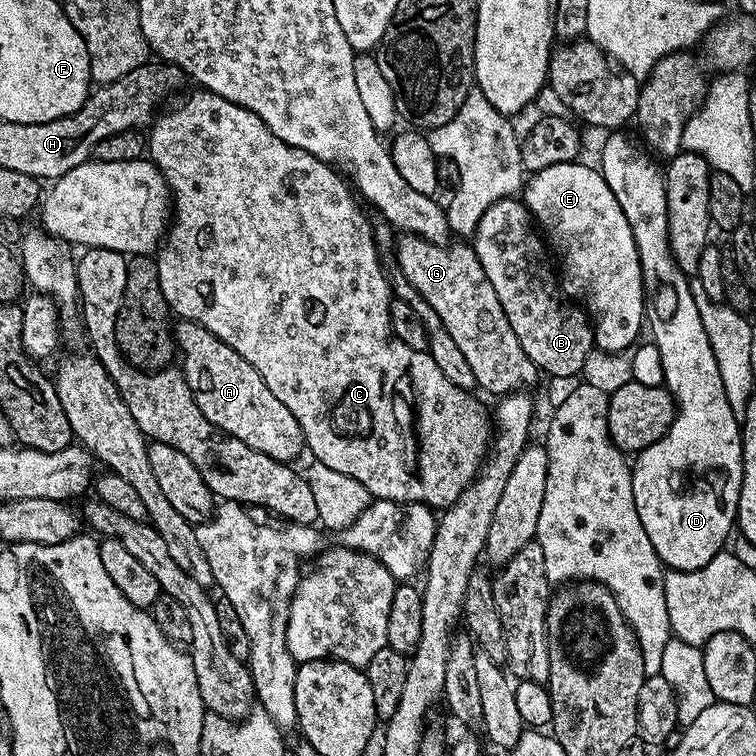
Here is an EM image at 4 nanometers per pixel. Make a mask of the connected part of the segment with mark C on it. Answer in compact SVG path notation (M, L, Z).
M195 91L181 104L174 105L169 112L161 111L150 125L152 133L149 131L146 136L147 159L164 175L171 192L170 223L154 256L158 266L158 282L162 282L162 294L169 309L180 320L201 324L210 334L226 342L226 346L242 354L242 358L246 358L246 362L250 362L250 366L262 374L262 382L270 386L270 394L274 394L274 398L278 398L278 402L282 402L282 406L286 406L286 410L298 418L307 451L312 451L319 463L330 466L330 470L338 470L338 474L358 478L358 482L362 482L362 486L366 486L366 490L378 500L426 504L433 510L443 510L458 502L462 490L470 486L479 472L490 447L494 428L489 413L488 416L484 413L483 406L475 400L472 392L454 386L454 382L450 382L450 378L438 370L438 362L434 362L432 356L406 346L406 342L394 334L390 322L394 292L390 284L388 288L388 276L380 265L382 253L372 237L373 221L368 221L363 210L356 205L357 197L353 189L333 165L322 162L306 150L282 142L282 138L275 136L262 122L262 118L258 118L258 114L213 92Z

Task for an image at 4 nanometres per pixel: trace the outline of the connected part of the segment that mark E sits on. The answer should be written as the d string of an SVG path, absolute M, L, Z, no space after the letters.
M580 163L546 166L546 170L531 173L523 185L522 199L539 231L546 237L551 251L560 255L560 287L569 300L588 313L595 347L606 352L627 352L641 339L640 327L643 329L646 324L644 275L640 269L638 250L630 222L626 222L626 214L622 214L622 206L618 206L614 190L606 186L606 178L599 167L592 165L591 168Z

